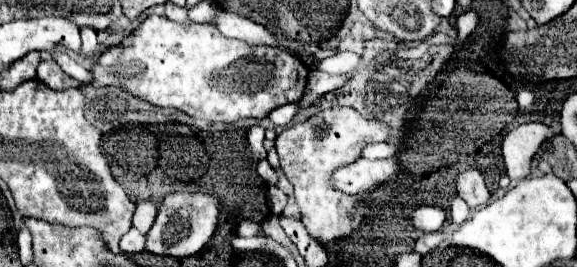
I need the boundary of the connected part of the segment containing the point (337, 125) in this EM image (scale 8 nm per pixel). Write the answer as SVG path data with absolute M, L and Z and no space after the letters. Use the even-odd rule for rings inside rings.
M334 107L318 111L304 123L286 127L276 137L276 151L280 157L282 171L294 185L300 221L314 241L318 241L320 245L332 243L334 239L340 239L342 235L354 231L366 219L366 215L370 215L370 203L366 203L360 195L348 195L334 189L330 179L336 169L360 159L366 145L386 143L390 137L390 125L378 119L364 119L352 107Z

